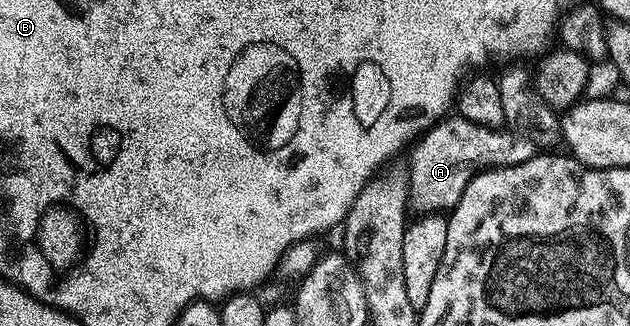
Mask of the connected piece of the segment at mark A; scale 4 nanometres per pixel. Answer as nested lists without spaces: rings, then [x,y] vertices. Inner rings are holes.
[[[453,115],[453,120],[441,118],[415,141],[410,163],[410,196],[424,207],[424,210],[451,210],[462,198],[462,190],[479,172],[486,168],[505,168],[521,164],[537,155],[535,140],[519,132],[503,127],[488,128]]]

